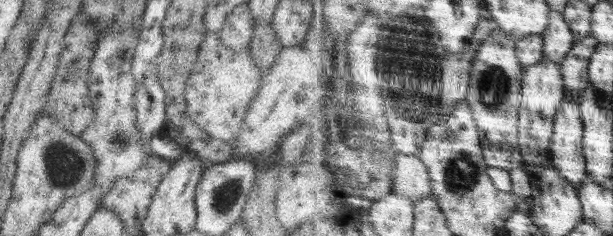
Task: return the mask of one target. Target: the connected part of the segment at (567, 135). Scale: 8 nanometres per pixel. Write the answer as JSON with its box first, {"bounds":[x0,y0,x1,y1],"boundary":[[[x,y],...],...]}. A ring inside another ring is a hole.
{"bounds":[553,98,589,189],"boundary":[[[566,98],[554,126],[553,160],[562,177],[580,189],[589,176],[585,156],[585,121],[581,102]]]}

